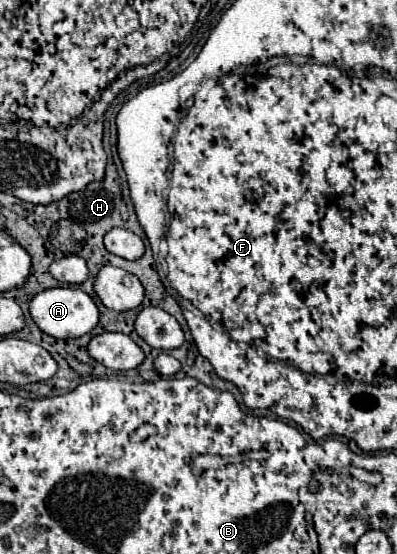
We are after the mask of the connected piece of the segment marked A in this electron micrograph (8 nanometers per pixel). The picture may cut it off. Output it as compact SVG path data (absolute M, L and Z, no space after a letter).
M50 288L36 294L30 302L30 314L38 328L54 338L78 338L88 334L100 320L96 302L80 288Z

